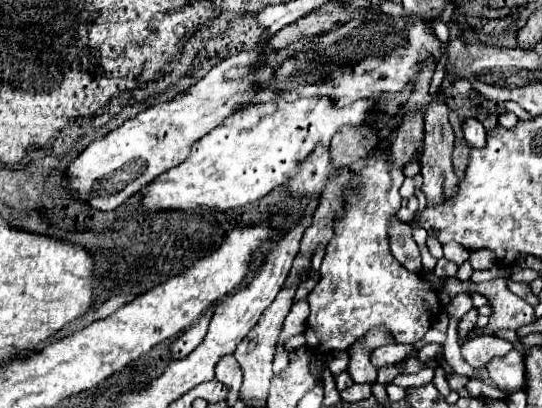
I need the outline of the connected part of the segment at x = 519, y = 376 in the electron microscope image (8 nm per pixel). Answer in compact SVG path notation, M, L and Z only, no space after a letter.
M512 350L504 358L490 360L490 378L502 392L518 392L525 381L525 366L522 354Z

